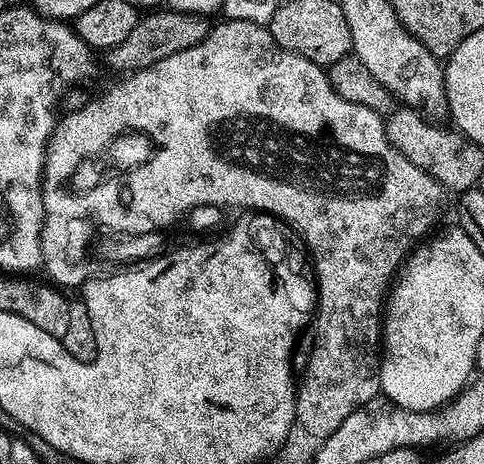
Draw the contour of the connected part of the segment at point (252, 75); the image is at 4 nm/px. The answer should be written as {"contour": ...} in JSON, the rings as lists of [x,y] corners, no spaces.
{"contour":[[[225,18],[224,23],[220,23],[209,30],[208,35],[203,39],[198,45],[190,45],[190,49],[182,49],[182,53],[170,53],[170,57],[162,57],[162,61],[154,61],[154,65],[149,67],[143,67],[140,71],[133,71],[127,77],[121,81],[117,87],[112,87],[108,92],[105,93],[104,97],[100,101],[100,112],[95,115],[94,112],[80,111],[72,112],[70,115],[66,116],[64,119],[61,118],[56,126],[55,131],[52,133],[52,138],[49,140],[48,145],[48,157],[44,160],[44,229],[42,237],[40,238],[40,244],[42,245],[42,253],[40,254],[42,260],[43,270],[47,270],[52,267],[52,272],[47,275],[47,278],[51,280],[53,284],[59,285],[61,288],[69,289],[68,287],[76,287],[76,289],[83,288],[84,284],[88,282],[88,271],[92,271],[92,267],[96,267],[96,259],[88,259],[88,251],[92,251],[92,247],[88,247],[88,243],[96,243],[96,239],[104,239],[104,235],[100,235],[100,231],[112,231],[108,228],[108,225],[104,225],[104,221],[100,221],[100,217],[94,213],[94,209],[88,209],[88,201],[84,201],[84,191],[86,193],[92,193],[92,185],[85,186],[83,189],[74,189],[74,191],[67,191],[64,187],[56,187],[56,166],[59,163],[64,163],[64,171],[68,175],[72,175],[80,166],[84,163],[84,158],[88,155],[88,143],[84,139],[104,139],[103,141],[108,141],[113,138],[114,130],[112,131],[112,123],[136,123],[135,130],[137,132],[143,133],[152,140],[156,148],[154,153],[156,154],[156,167],[148,167],[148,175],[136,175],[136,179],[131,179],[132,183],[124,183],[116,189],[115,185],[112,183],[101,182],[98,185],[98,195],[94,195],[94,201],[102,199],[106,201],[108,205],[122,205],[124,209],[134,209],[134,217],[136,219],[144,219],[144,217],[138,217],[138,211],[148,211],[148,217],[146,219],[154,219],[154,223],[162,225],[165,229],[171,229],[176,222],[183,220],[187,216],[188,212],[195,209],[198,205],[214,205],[215,207],[221,209],[229,209],[228,207],[249,207],[247,210],[252,213],[263,213],[265,215],[271,215],[277,220],[283,221],[289,224],[293,231],[300,236],[305,248],[310,252],[310,259],[316,262],[316,283],[320,286],[320,304],[317,305],[316,311],[314,307],[314,327],[316,323],[316,344],[312,347],[312,352],[308,355],[308,364],[304,367],[304,380],[299,380],[298,386],[295,388],[296,392],[296,423],[300,424],[301,427],[305,428],[307,432],[312,433],[314,437],[319,440],[325,439],[330,433],[334,433],[334,429],[338,429],[338,425],[342,425],[342,421],[346,421],[346,417],[350,417],[350,413],[354,413],[354,409],[359,407],[364,407],[366,401],[377,398],[381,394],[380,389],[380,357],[382,354],[382,312],[386,306],[386,296],[394,282],[394,276],[397,271],[400,270],[400,264],[404,262],[406,256],[413,250],[414,244],[417,241],[423,240],[425,236],[433,230],[432,226],[436,223],[436,218],[440,215],[440,206],[444,203],[444,195],[446,196],[445,188],[441,187],[438,181],[434,181],[434,177],[430,177],[422,169],[418,169],[418,165],[414,165],[410,161],[406,161],[406,157],[402,157],[402,153],[398,153],[398,149],[394,149],[394,145],[390,143],[386,135],[386,129],[384,128],[384,119],[378,113],[374,113],[370,109],[366,109],[366,105],[354,105],[354,101],[346,101],[342,97],[338,97],[338,93],[334,93],[334,89],[330,85],[328,80],[328,72],[325,68],[319,67],[314,61],[310,61],[306,57],[302,57],[298,53],[290,53],[286,49],[282,49],[274,41],[274,37],[270,32],[268,32],[267,26],[261,25],[259,23],[251,23],[250,21],[242,21],[241,19],[229,19]]]}

